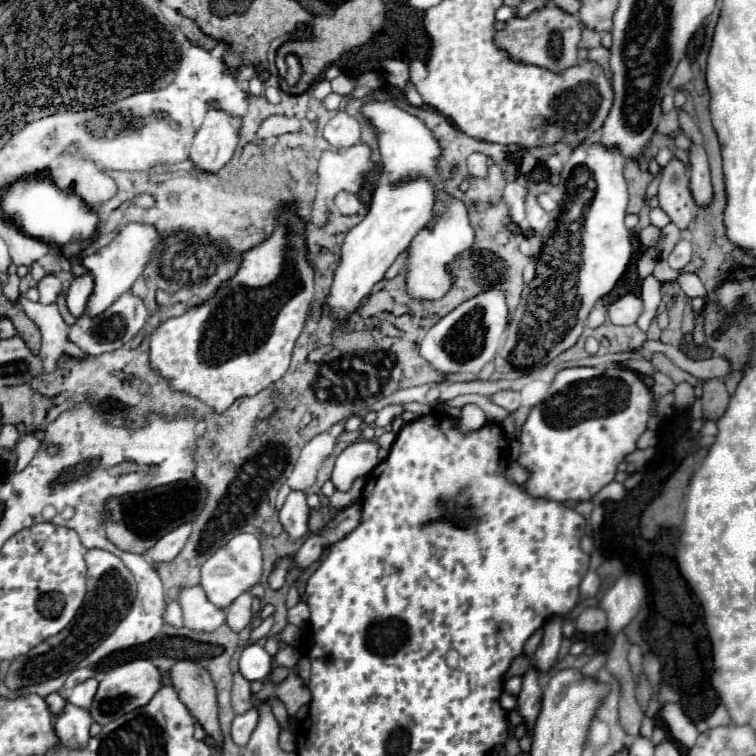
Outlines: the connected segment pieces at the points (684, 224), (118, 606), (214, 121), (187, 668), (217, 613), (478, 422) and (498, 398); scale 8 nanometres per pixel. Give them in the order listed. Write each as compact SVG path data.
M673 159L667 165L667 171L661 171L659 175L659 207L681 231L689 227L699 209L691 197L687 183L689 177L679 159Z
M89 549L85 553L85 563L87 563L87 595L79 613L61 633L39 643L29 653L17 657L9 665L3 681L11 691L69 673L75 665L79 665L79 661L83 661L91 653L91 649L95 649L103 639L107 639L119 625L119 621L127 615L135 599L135 579L131 571L119 561L119 557L103 549Z
M211 107L193 139L189 157L201 171L219 171L231 159L237 143L239 131L233 117L219 107Z
M175 661L169 667L171 683L179 693L179 699L185 703L189 713L203 725L203 729L221 743L221 731L217 721L217 699L211 675L205 667L199 667L197 661Z
M199 585L183 587L177 603L183 609L183 625L193 631L213 631L225 623L225 611L211 605Z
M467 405L467 407L461 409L461 413L463 413L463 417L461 417L461 429L463 429L463 433L481 429L487 423L485 413L477 405Z
M501 391L497 395L491 397L497 405L505 407L507 411L515 411L519 405L521 405L521 395L517 391Z

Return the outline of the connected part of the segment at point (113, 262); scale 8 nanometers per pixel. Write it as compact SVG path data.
M131 223L125 229L121 229L121 233L107 247L103 247L97 253L87 255L83 259L85 269L93 277L93 291L91 291L91 297L89 297L87 307L85 307L85 315L87 317L97 317L111 303L115 303L125 291L131 289L135 279L143 273L147 261L151 257L155 257L155 249L157 249L159 241L161 239L159 239L159 232L155 231L155 227Z

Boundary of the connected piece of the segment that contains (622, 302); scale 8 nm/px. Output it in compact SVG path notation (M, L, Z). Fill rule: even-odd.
M633 293L617 299L607 309L609 321L613 325L633 325L637 321L637 317L641 315L641 311L643 311L641 299L637 295L633 295Z

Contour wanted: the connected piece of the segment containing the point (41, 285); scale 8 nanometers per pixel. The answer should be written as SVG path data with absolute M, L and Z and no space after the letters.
M45 275L39 283L37 283L39 295L41 295L41 303L55 303L57 295L61 293L61 281L55 275Z

